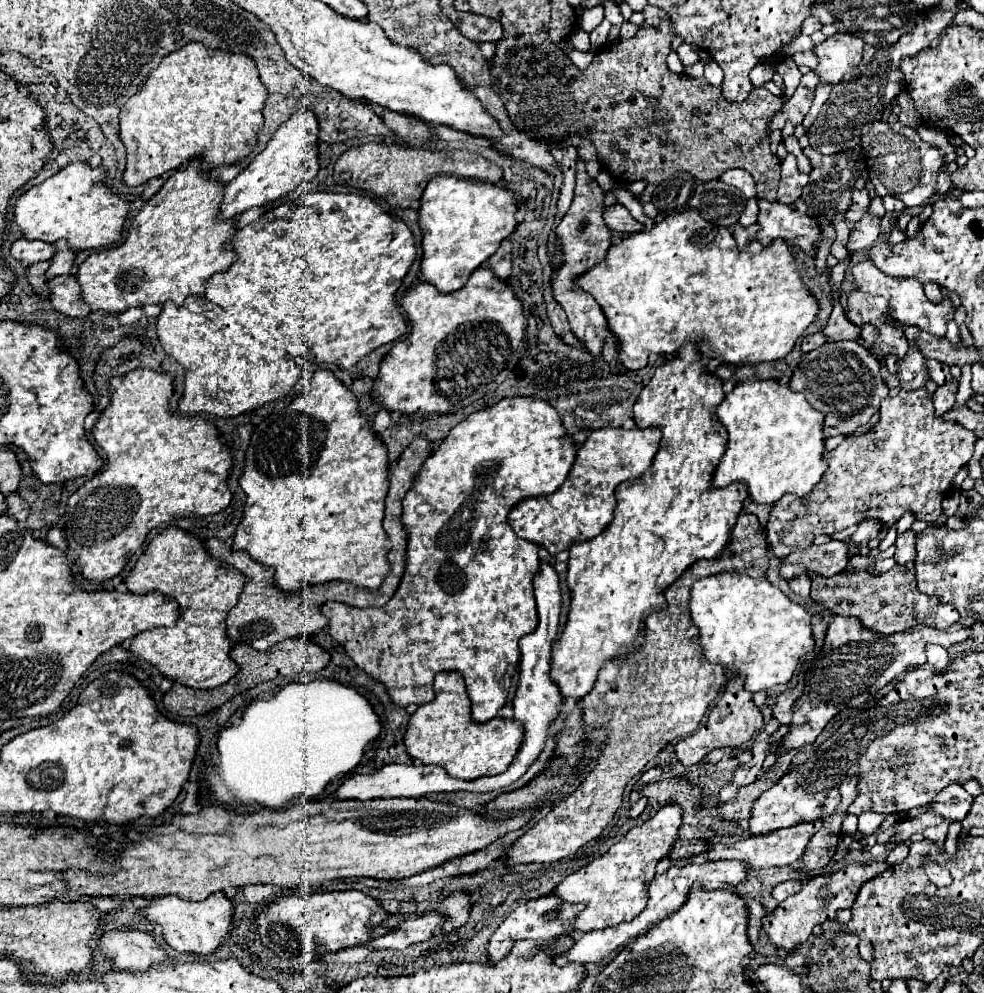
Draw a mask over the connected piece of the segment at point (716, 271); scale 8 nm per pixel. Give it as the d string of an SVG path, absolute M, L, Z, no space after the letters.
M686 210L682 214L674 214L674 216L668 216L664 218L662 222L658 222L652 230L644 230L644 232L638 232L638 234L632 234L628 238L624 238L622 242L614 244L610 250L608 250L608 256L598 264L594 266L590 272L582 274L578 280L576 280L588 294L592 294L596 298L596 302L602 306L604 314L606 314L606 320L608 320L608 328L610 332L620 340L620 360L622 364L628 368L628 370L640 370L646 366L648 362L648 354L656 352L656 354L676 354L678 348L682 344L686 344L688 340L690 342L700 342L700 352L708 358L718 358L718 360L724 360L728 364L758 364L758 362L764 362L764 360L778 360L778 358L784 358L796 344L796 340L804 334L804 330L814 322L816 314L820 312L820 304L818 300L810 294L808 286L802 282L802 276L800 272L796 270L796 262L794 262L794 256L790 252L790 246L784 242L784 240L774 240L770 246L766 246L762 252L758 254L746 254L746 252L740 252L738 246L736 246L736 240L732 238L732 232L728 228L722 228L722 226L714 226L710 222L706 222L698 212L694 210Z

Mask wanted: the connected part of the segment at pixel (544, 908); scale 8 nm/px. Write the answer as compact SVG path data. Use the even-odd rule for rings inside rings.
M548 894L548 896L540 896L536 900L530 900L526 904L522 904L520 908L516 908L502 924L500 928L494 932L494 936L490 938L490 962L498 962L502 958L506 958L510 954L510 948L518 942L518 940L542 940L542 946L539 950L534 950L529 956L537 954L539 951L548 950L548 942L562 938L562 936L572 936L574 928L570 928L570 924L574 924L574 916L578 912L582 912L586 904L566 904L562 900L558 900L558 896ZM550 912L556 912L554 918L546 918Z

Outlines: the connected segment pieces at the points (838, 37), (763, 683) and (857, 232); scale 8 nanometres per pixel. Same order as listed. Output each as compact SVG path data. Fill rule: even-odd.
M836 32L826 42L818 44L814 48L814 54L820 60L816 68L820 80L838 84L848 70L860 64L864 46L866 42L860 36L854 36L850 32Z
M720 572L702 578L692 588L690 612L694 624L700 630L700 646L704 648L704 656L710 662L726 666L734 674L746 676L746 690L750 692L760 692L776 684L788 684L800 658L814 650L814 634L810 622L812 614L804 606L792 602L778 586L772 586L768 578L756 580L738 572Z
M866 214L856 224L856 228L852 230L846 248L848 248L848 252L856 252L856 250L862 250L862 248L870 248L878 240L878 236L880 236L880 216Z

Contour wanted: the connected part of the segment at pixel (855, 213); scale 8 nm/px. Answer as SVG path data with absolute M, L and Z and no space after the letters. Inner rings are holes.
M866 188L854 190L852 204L850 204L848 212L846 212L846 224L850 228L854 228L854 224L864 216L864 212L868 210L868 206L870 206L870 194L868 194L868 190Z

